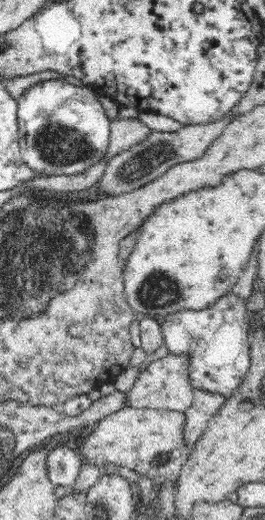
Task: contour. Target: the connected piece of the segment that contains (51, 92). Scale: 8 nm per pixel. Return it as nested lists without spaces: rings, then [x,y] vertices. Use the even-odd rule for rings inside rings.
[[[65,80],[38,82],[24,91],[17,100],[19,148],[26,166],[42,174],[71,175],[99,162],[108,153],[111,122],[102,104],[95,96],[96,90],[80,88]]]

